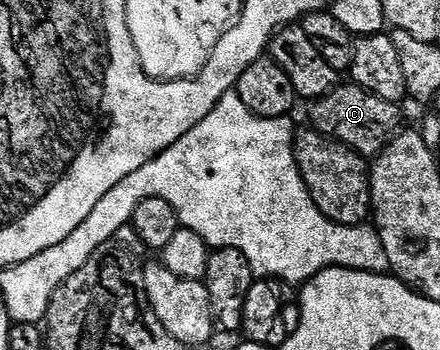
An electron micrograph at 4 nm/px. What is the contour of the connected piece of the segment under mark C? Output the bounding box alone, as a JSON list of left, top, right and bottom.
[309,84,403,156]

